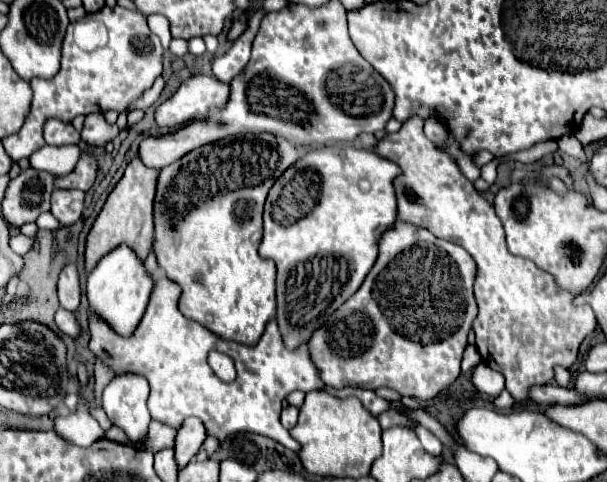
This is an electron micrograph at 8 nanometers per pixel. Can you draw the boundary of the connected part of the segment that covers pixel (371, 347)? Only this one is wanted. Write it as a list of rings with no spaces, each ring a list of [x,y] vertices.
[[[403,221],[395,223],[395,229],[383,233],[381,241],[379,241],[379,257],[377,263],[373,265],[373,269],[369,271],[367,279],[363,281],[363,285],[359,287],[359,291],[355,295],[351,295],[335,313],[333,319],[329,317],[327,323],[323,327],[319,327],[319,331],[315,331],[315,335],[311,335],[309,339],[309,353],[317,365],[317,369],[321,371],[321,379],[325,381],[325,385],[331,385],[335,389],[343,389],[345,385],[349,387],[359,387],[359,389],[377,389],[377,387],[387,387],[397,391],[399,395],[407,395],[407,397],[417,397],[417,399],[431,399],[435,397],[443,387],[451,385],[459,373],[461,373],[461,355],[463,349],[467,347],[467,333],[471,329],[473,319],[477,317],[477,303],[475,303],[475,295],[473,295],[473,279],[475,279],[475,263],[471,259],[471,255],[467,255],[467,251],[463,251],[463,247],[451,243],[451,241],[441,241],[435,235],[431,235],[431,231],[427,229],[419,229],[413,225],[407,225]]]

